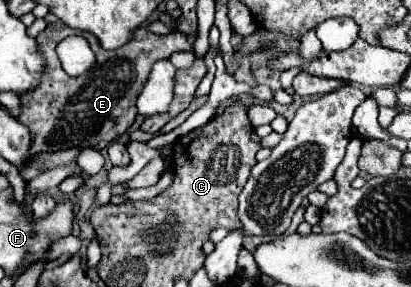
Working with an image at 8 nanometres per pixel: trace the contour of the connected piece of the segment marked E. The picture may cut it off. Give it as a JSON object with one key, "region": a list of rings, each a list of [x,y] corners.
{"region":[[[48,27],[36,37],[38,45],[48,61],[46,73],[42,75],[40,87],[34,93],[24,93],[22,99],[22,113],[20,121],[28,125],[32,131],[32,149],[30,153],[56,153],[64,149],[96,149],[102,151],[126,129],[134,123],[136,117],[136,99],[146,85],[150,69],[156,61],[168,59],[174,51],[192,51],[194,37],[186,33],[170,33],[170,35],[156,35],[146,27],[140,27],[134,39],[116,51],[106,51],[84,33],[92,51],[96,53],[96,65],[84,73],[82,77],[70,77],[64,73],[56,51],[48,45]]]}

